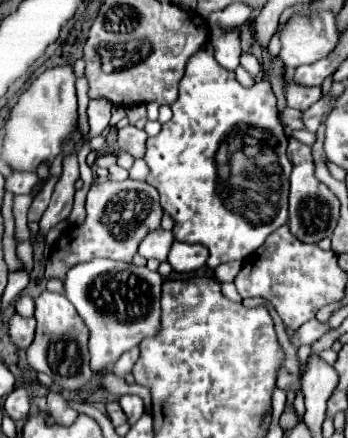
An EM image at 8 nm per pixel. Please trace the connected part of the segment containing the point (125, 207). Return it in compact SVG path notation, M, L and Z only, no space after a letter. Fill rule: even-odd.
M126 179L120 183L104 181L100 185L92 185L86 197L86 219L80 225L70 225L68 231L54 243L52 253L46 259L46 279L60 279L70 267L90 261L94 257L106 257L116 261L132 261L138 251L140 239L160 227L162 207L158 201L158 191L146 181Z

